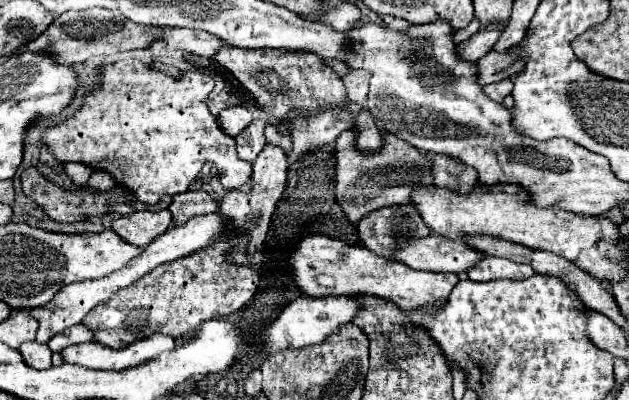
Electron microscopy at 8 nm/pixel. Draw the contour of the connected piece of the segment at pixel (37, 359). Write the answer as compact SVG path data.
M26 342L20 346L20 354L24 358L24 362L36 370L44 370L52 366L52 352L48 348L48 344L40 344L40 342Z

